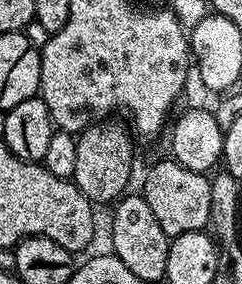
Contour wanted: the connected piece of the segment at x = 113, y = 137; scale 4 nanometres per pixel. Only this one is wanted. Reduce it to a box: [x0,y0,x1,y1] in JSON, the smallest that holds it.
[71,121,133,206]

